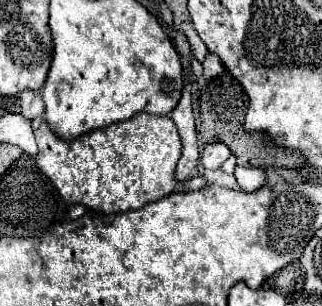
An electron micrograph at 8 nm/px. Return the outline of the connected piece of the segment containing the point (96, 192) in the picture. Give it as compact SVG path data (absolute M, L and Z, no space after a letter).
M136 114L130 120L116 122L100 130L92 130L68 142L58 138L44 122L36 130L36 144L38 144L36 166L40 168L42 174L46 174L52 180L52 184L58 188L66 204L84 204L102 214L118 214L136 210L152 200L164 198L178 184L178 180L174 178L174 168L180 158L180 136L176 134L176 126L172 126L170 116Z

